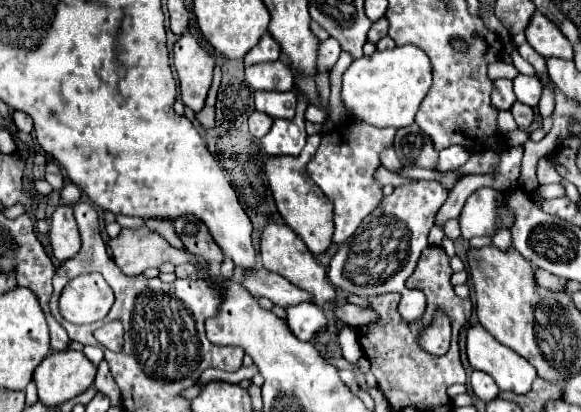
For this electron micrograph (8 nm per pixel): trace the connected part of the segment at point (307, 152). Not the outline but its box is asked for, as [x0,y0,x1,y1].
[265,136,333,258]

